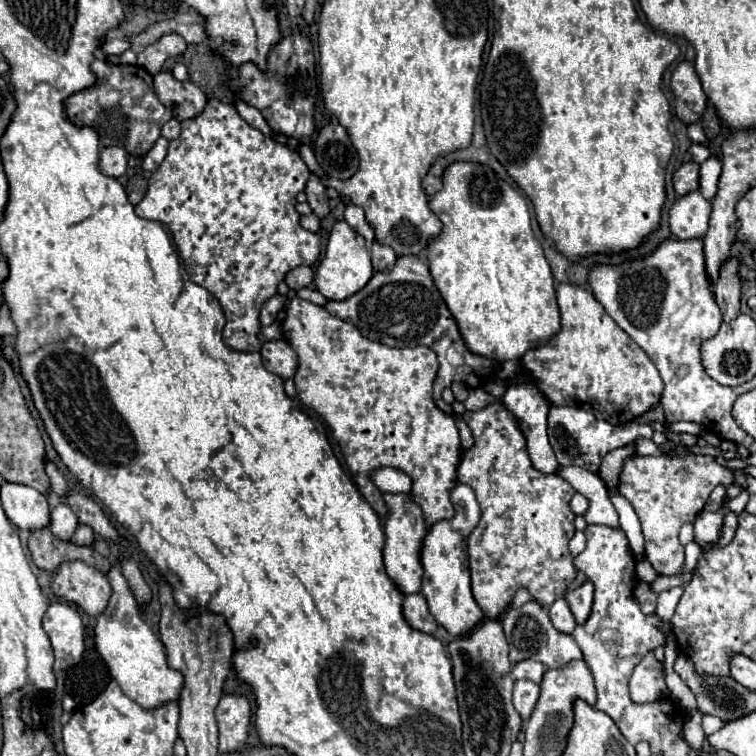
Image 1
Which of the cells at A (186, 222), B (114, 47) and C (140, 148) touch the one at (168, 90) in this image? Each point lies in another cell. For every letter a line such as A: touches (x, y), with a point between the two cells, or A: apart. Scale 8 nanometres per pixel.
A: touches (198, 113)
B: apart
C: touches (160, 100)

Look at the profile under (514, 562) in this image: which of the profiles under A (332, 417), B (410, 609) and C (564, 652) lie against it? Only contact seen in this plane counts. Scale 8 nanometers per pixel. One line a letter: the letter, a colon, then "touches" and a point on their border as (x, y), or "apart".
A: touches (457, 466)
B: apart
C: touches (540, 603)

